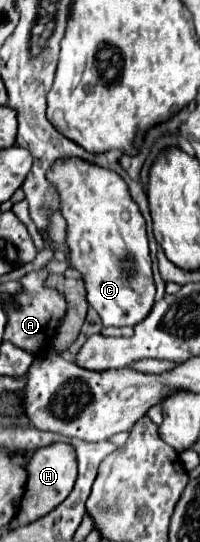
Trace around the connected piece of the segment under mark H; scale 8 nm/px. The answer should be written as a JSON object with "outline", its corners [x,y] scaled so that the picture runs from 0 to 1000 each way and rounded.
{"outline":[[[280,815],[250,823],[220,823],[200,830],[180,830],[130,860],[140,867],[140,893],[130,893],[130,911],[100,926],[90,937],[90,952],[80,963],[100,970],[130,970],[210,952],[230,952],[240,945],[260,945],[300,926],[320,926],[340,919],[340,911],[370,900],[390,867],[380,867],[380,834],[350,819],[330,815]]]}

